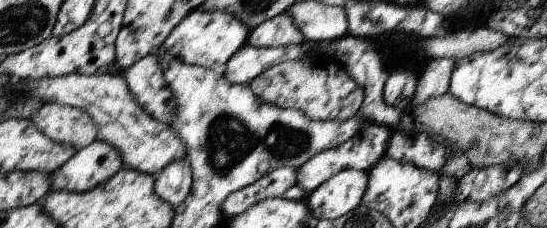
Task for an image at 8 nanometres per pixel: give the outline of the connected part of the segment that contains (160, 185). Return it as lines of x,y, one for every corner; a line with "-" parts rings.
187,159
174,161
153,176
155,192
175,208
190,195
193,180
192,168

